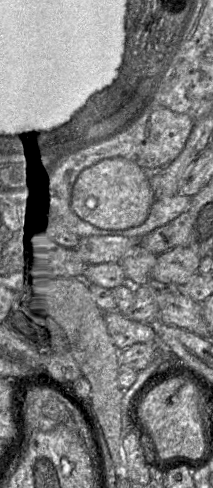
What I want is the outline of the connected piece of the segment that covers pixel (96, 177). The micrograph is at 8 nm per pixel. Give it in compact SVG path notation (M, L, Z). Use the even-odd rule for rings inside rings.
M115 157L84 169L72 192L71 209L83 221L100 229L123 230L143 224L155 202L149 174L136 162Z

